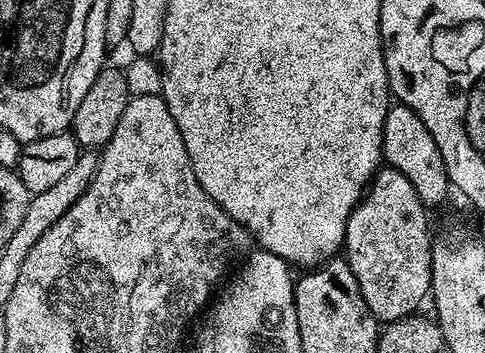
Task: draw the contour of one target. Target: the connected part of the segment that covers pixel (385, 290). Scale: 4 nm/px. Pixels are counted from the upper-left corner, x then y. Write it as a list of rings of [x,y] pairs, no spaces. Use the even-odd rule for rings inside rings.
[[[384,166],[373,176],[371,184],[360,198],[360,203],[346,222],[343,255],[348,261],[354,278],[358,278],[358,290],[366,298],[366,306],[376,316],[377,321],[391,322],[403,316],[411,316],[420,303],[429,299],[432,291],[432,241],[433,233],[428,233],[429,209],[418,198],[414,186],[410,186],[406,174]]]

